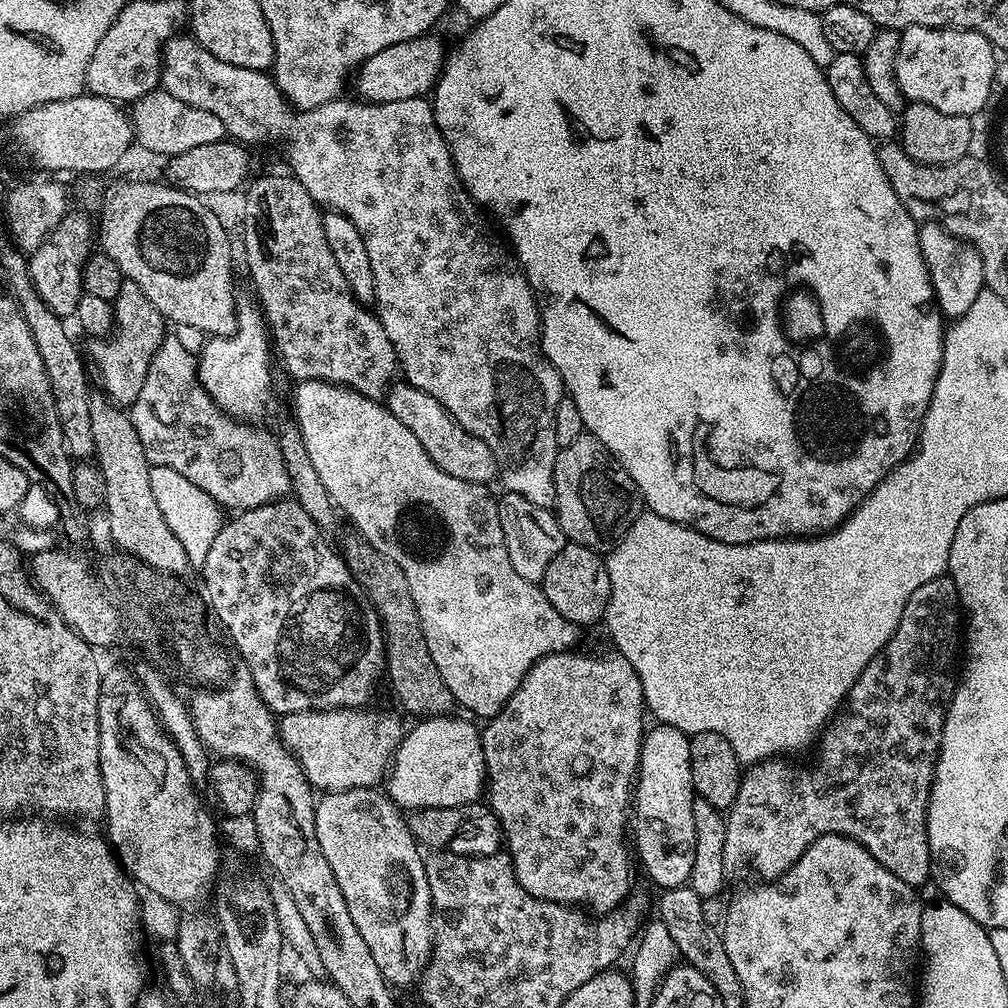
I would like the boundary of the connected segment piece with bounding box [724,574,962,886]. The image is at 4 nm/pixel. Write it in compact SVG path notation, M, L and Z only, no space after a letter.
M945 574L918 586L914 594L906 602L906 606L900 615L898 626L894 634L889 638L888 645L874 657L862 670L862 674L854 682L854 686L848 692L846 709L837 711L834 719L823 729L819 737L820 749L816 752L816 765L809 772L799 772L784 762L764 762L753 765L751 770L745 771L740 777L740 789L734 798L731 808L727 809L724 825L726 826L726 858L724 864L729 873L744 872L747 868L753 868L764 882L771 882L784 876L798 858L818 837L825 834L839 834L848 836L858 841L863 848L869 852L886 870L894 873L899 880L913 886L921 886L928 880L928 875L933 875L934 861L932 851L928 845L928 798L932 794L932 778L934 765L940 751L940 739L944 733L944 717L946 715L946 702L951 701L952 694L958 683L958 660L956 664L956 651L962 648L962 609L960 606L960 595L954 586L952 577Z

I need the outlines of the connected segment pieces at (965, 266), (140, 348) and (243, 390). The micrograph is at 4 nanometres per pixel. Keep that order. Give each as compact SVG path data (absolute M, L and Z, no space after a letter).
M924 222L918 228L920 234L920 252L928 267L932 279L932 294L934 304L945 317L959 318L974 306L974 298L985 291L982 258L971 244L958 236L951 236L942 225L935 222Z
M133 280L124 281L118 298L112 305L113 330L105 340L92 342L90 356L100 372L100 384L103 388L101 391L108 402L116 408L128 408L141 393L149 364L166 338L166 321Z
M241 299L236 306L236 330L231 336L222 336L219 338L209 339L209 344L205 346L204 353L199 353L198 356L198 375L200 377L200 385L204 388L204 392L208 397L212 399L214 403L220 407L220 411L224 413L225 416L231 416L233 420L237 422L256 422L252 420L260 420L264 416L264 403L272 396L272 372L268 369L268 352L270 356L270 350L268 347L268 342L266 339L266 326L262 321L261 313L258 311L257 305L253 303L251 299L243 300Z

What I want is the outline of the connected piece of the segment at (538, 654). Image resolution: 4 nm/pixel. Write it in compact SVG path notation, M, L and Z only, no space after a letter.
M305 380L299 385L299 388L300 397L298 397L296 400L296 417L294 417L294 423L301 430L301 436L306 446L306 453L310 454L311 465L314 466L315 473L318 474L321 484L325 486L326 492L329 494L329 498L344 516L345 514L348 515L349 522L353 524L349 525L355 529L363 540L368 542L370 546L372 546L374 550L378 552L378 554L382 554L389 562L396 564L398 566L398 570L402 570L402 574L406 574L406 582L410 586L410 594L414 598L414 606L418 610L418 618L420 619L420 625L422 626L422 634L426 638L426 646L430 650L430 658L434 662L434 666L438 670L438 674L440 677L442 677L442 679L444 679L445 686L447 686L450 690L453 701L455 701L459 707L461 704L462 707L469 708L469 710L473 712L473 714L471 713L473 717L484 716L483 718L491 718L493 716L497 716L497 714L502 710L502 706L507 700L509 700L509 698L512 697L516 687L524 681L524 676L529 672L530 669L534 667L537 660L542 659L544 656L550 656L555 652L567 652L573 647L573 645L575 645L572 643L574 643L576 640L576 632L578 632L577 625L571 624L571 622L569 622L566 618L562 618L562 614L558 614L558 610L554 610L554 606L550 606L550 602L546 598L543 587L541 587L539 583L522 578L518 574L518 570L514 570L514 566L510 566L510 554L506 550L506 542L504 541L502 526L500 525L500 519L498 518L498 510L496 509L497 501L495 499L491 500L491 498L488 497L489 489L487 487L479 484L471 484L462 478L454 478L450 474L446 474L437 466L436 463L434 463L431 458L428 457L426 450L422 444L418 442L418 438L414 438L414 434L410 434L410 430L406 430L406 426L402 426L402 422L398 418L397 413L394 414L392 412L387 412L386 409L381 407L381 403L369 399L368 396L363 396L361 392L354 392L351 388L341 388L337 384L327 384L324 380Z

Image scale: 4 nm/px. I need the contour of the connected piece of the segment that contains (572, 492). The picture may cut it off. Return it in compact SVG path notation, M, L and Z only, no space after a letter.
M579 436L570 446L557 451L552 485L556 491L554 515L565 537L592 552L611 552L642 515L642 497L635 482L614 462L597 436Z

